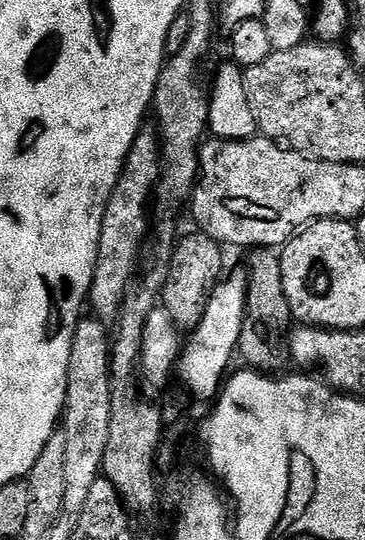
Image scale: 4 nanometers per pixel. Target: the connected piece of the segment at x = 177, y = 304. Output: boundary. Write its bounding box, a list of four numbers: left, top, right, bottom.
[162,234,225,330]

